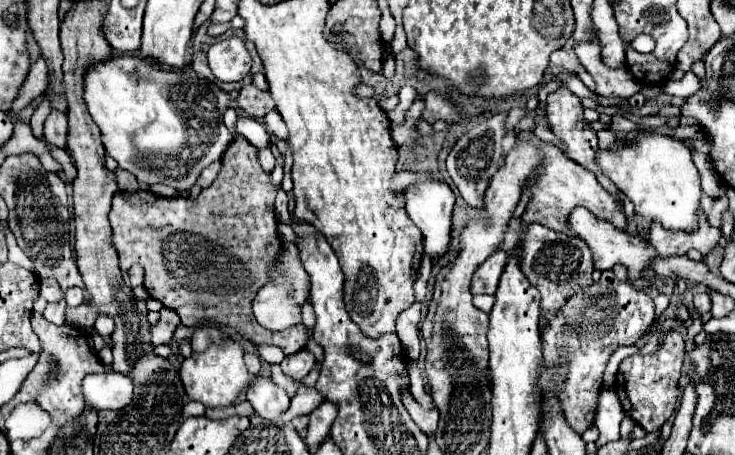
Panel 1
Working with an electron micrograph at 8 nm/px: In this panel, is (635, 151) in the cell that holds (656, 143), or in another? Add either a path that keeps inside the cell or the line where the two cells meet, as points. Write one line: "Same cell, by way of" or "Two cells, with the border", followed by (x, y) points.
Same cell, by way of (645, 149)

